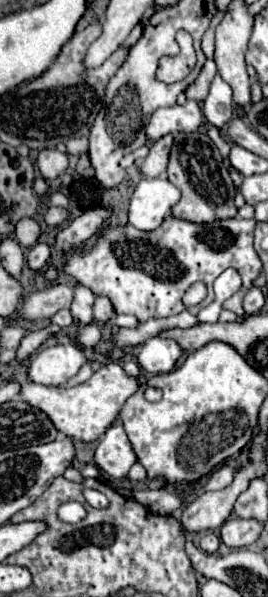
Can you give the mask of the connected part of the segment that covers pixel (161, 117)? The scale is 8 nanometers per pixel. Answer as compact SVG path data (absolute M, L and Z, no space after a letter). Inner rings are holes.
M186 101L184 105L174 105L174 107L162 107L158 109L150 123L148 123L148 137L158 139L168 133L194 133L202 123L202 111L196 101Z

